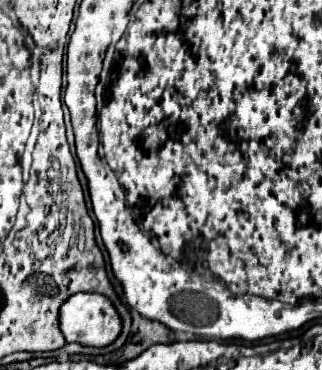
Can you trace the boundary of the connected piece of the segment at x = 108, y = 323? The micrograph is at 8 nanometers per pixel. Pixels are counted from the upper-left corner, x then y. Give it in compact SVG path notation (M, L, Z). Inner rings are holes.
M75 293L59 309L59 329L67 343L79 343L85 347L107 347L121 333L121 317L99 293Z

